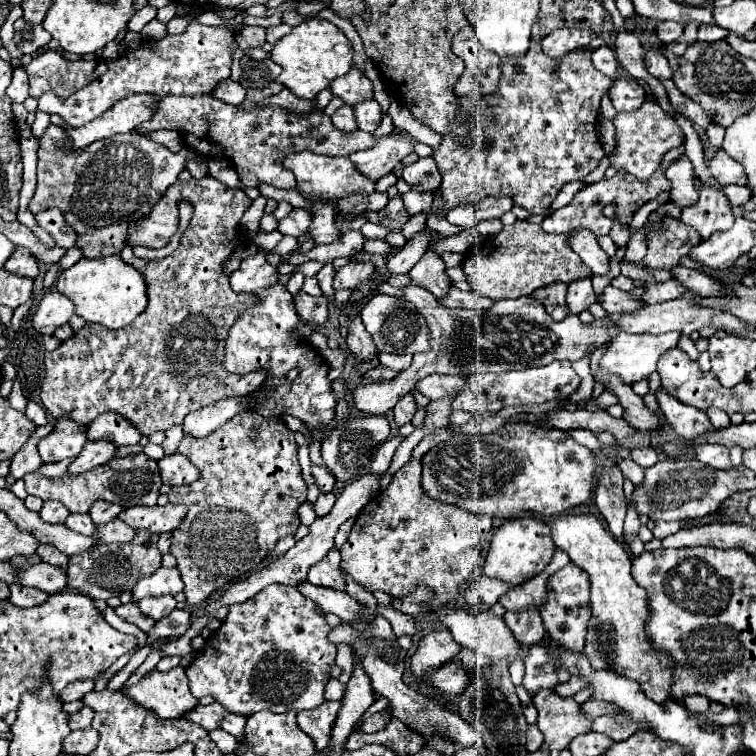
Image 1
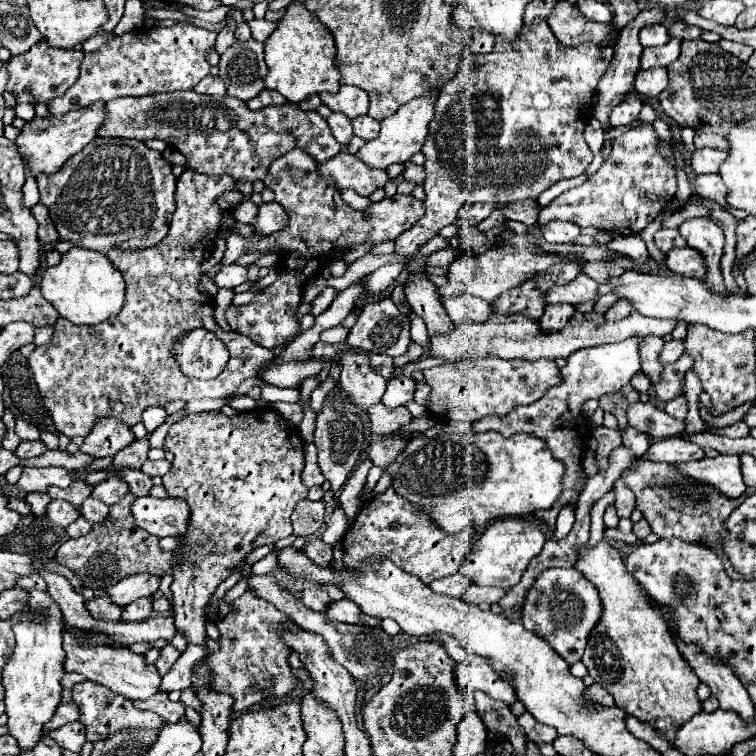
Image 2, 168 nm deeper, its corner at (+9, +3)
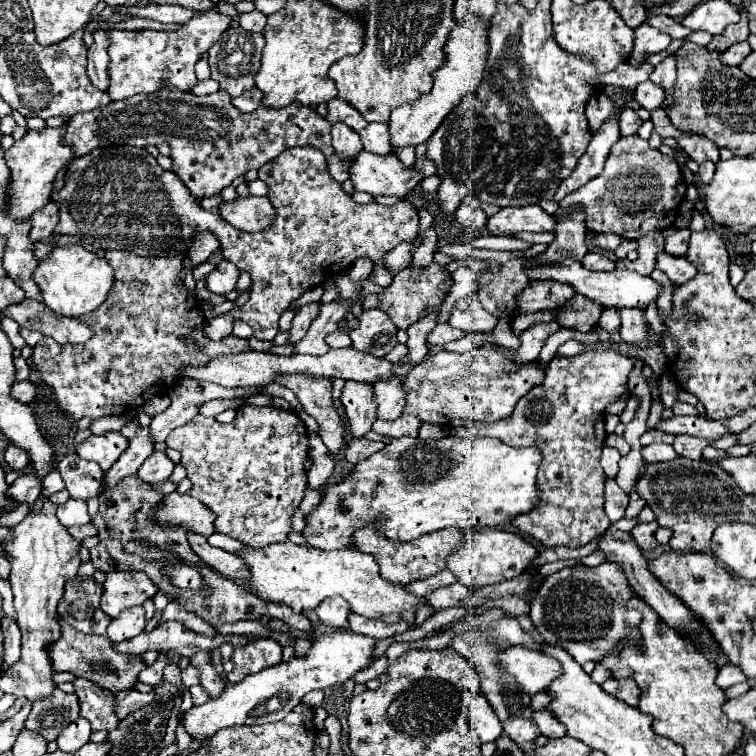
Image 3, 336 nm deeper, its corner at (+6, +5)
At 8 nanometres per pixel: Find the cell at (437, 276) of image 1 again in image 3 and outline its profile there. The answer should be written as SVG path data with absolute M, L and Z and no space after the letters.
M437 324L429 336L427 336L427 342L431 346L445 346L447 342L453 342L453 340L459 340L461 336L465 336L461 330L449 326L449 324Z

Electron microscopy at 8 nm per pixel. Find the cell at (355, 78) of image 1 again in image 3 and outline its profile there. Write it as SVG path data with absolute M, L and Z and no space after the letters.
M331 100L329 104L327 104L327 108L329 108L329 114L325 116L325 120L327 122L331 122L331 124L335 124L335 122L345 122L351 130L355 130L355 132L361 132L365 126L367 126L367 122L363 120L363 116L353 108L353 106L349 106L347 102L343 102L343 100Z

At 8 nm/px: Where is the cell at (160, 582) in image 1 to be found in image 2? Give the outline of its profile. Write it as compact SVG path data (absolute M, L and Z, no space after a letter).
M132 574L122 578L118 584L108 588L108 596L114 604L118 606L128 606L130 602L142 598L142 596L152 596L160 588L160 578L150 576L150 574Z

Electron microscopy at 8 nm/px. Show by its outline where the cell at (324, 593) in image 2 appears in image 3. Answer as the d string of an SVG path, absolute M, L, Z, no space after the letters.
M329 598L325 600L317 610L319 620L325 626L333 626L333 628L349 628L349 604L343 598Z

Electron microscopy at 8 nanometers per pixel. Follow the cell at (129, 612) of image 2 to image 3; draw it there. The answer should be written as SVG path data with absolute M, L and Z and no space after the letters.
M131 606L129 610L123 610L117 618L111 620L107 628L107 638L111 642L123 642L143 632L145 628L145 610L143 606Z

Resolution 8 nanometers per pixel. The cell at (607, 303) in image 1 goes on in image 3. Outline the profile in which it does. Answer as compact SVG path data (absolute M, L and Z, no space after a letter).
M529 282L529 286L517 296L517 312L541 312L541 310L555 310L569 302L575 290L569 284L561 282Z

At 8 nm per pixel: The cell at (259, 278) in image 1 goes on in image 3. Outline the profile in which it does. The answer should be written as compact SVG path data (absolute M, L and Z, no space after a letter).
M223 260L213 272L209 272L205 276L205 284L207 284L207 290L215 292L215 294L227 294L231 290L235 290L235 284L237 284L237 278L239 278L239 270L237 266L233 266L231 262Z

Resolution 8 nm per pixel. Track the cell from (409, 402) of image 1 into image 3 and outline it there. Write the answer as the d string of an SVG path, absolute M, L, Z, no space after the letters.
M403 414L401 418L393 420L393 422L385 422L385 420L375 420L373 430L381 436L389 436L389 438L401 438L401 436L411 436L417 438L419 436L419 418L413 414Z

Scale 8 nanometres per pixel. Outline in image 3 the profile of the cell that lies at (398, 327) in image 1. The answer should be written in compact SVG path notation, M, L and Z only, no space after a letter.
M371 308L371 310L363 310L355 318L359 320L359 326L349 330L355 350L373 356L385 356L391 348L395 348L397 326L385 316L385 312Z

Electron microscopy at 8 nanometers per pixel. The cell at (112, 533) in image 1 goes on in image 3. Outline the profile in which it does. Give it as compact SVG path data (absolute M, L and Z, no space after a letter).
M69 452L57 462L57 470L61 472L61 478L71 498L87 500L99 494L103 470L97 466L97 462L87 462L77 454Z

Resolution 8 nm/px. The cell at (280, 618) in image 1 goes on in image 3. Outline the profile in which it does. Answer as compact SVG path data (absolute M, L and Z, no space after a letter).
M255 640L247 646L239 646L233 652L235 668L227 674L227 682L241 682L249 674L257 674L263 668L281 662L281 644L277 640Z

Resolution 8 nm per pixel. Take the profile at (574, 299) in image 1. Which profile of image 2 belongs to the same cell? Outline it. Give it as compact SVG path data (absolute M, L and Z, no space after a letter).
M548 304L544 316L540 318L540 328L548 330L548 332L562 330L570 322L574 312L576 312L576 308L572 304Z

